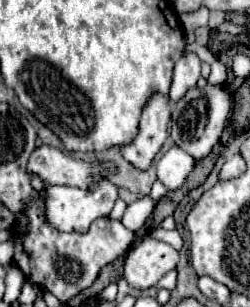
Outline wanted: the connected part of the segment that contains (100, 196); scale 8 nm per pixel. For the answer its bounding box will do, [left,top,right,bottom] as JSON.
[43,179,117,233]

